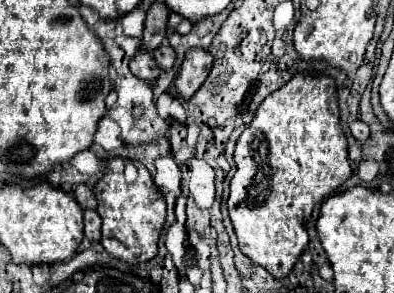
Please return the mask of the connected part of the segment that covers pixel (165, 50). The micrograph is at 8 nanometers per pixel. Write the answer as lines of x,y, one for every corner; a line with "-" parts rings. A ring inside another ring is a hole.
161,45
159,49
153,51
153,57
157,61
157,65
163,69
163,71
169,71
175,63
175,51
171,45

